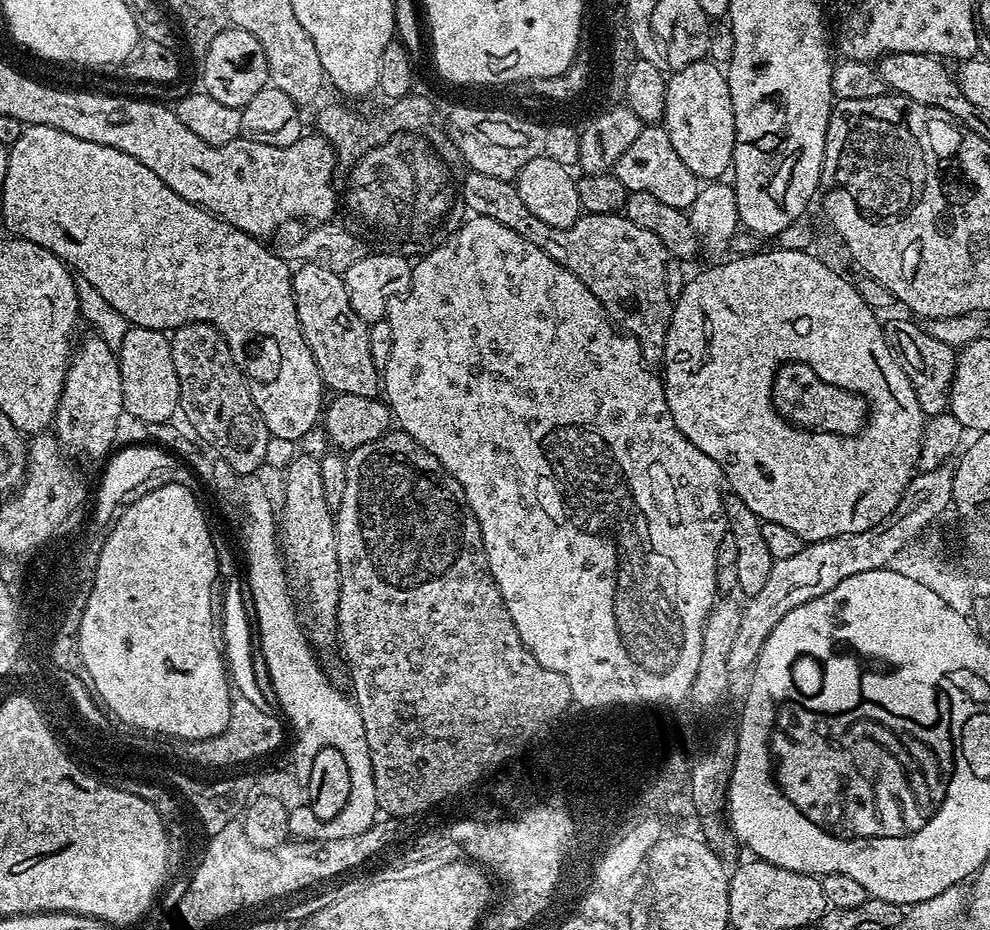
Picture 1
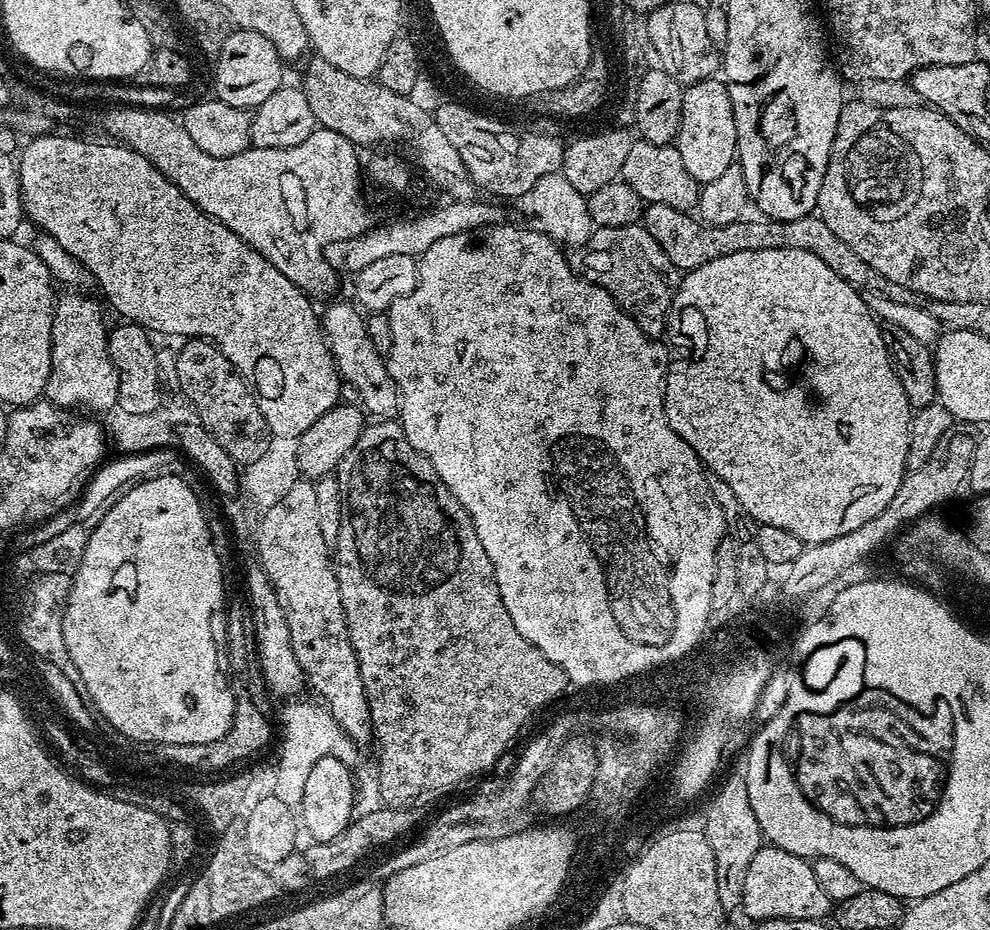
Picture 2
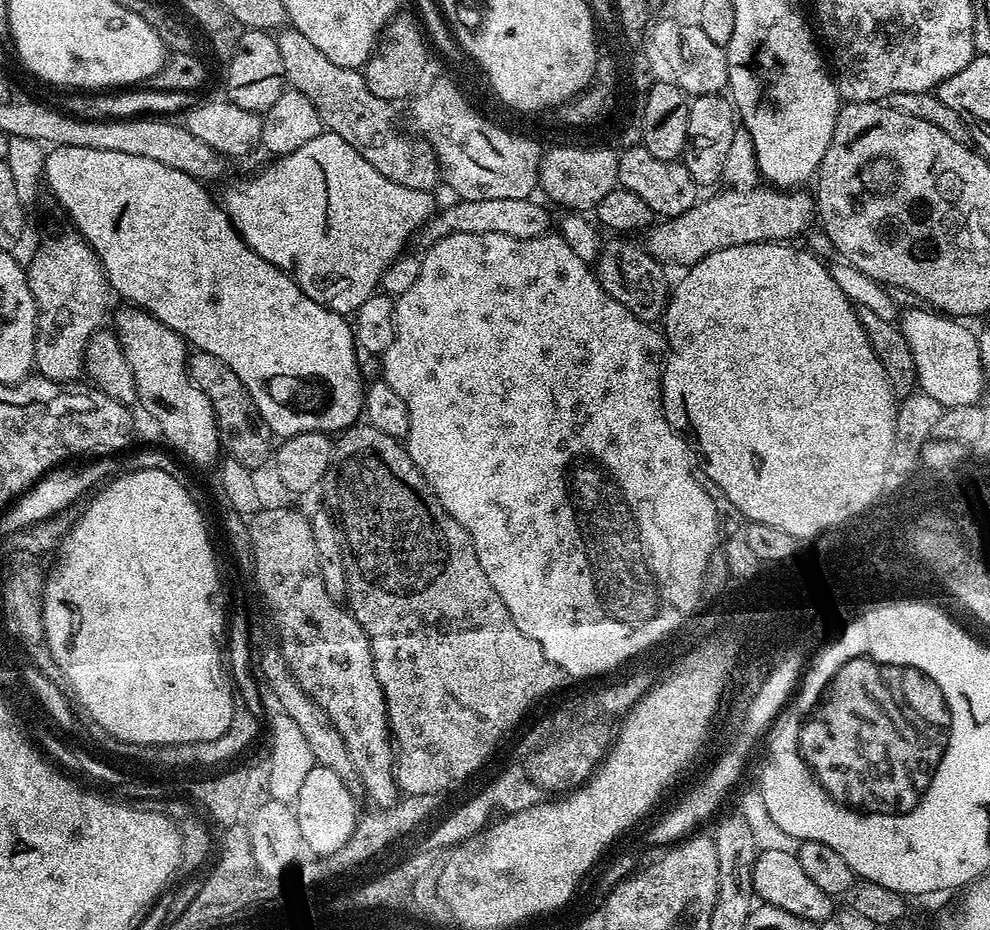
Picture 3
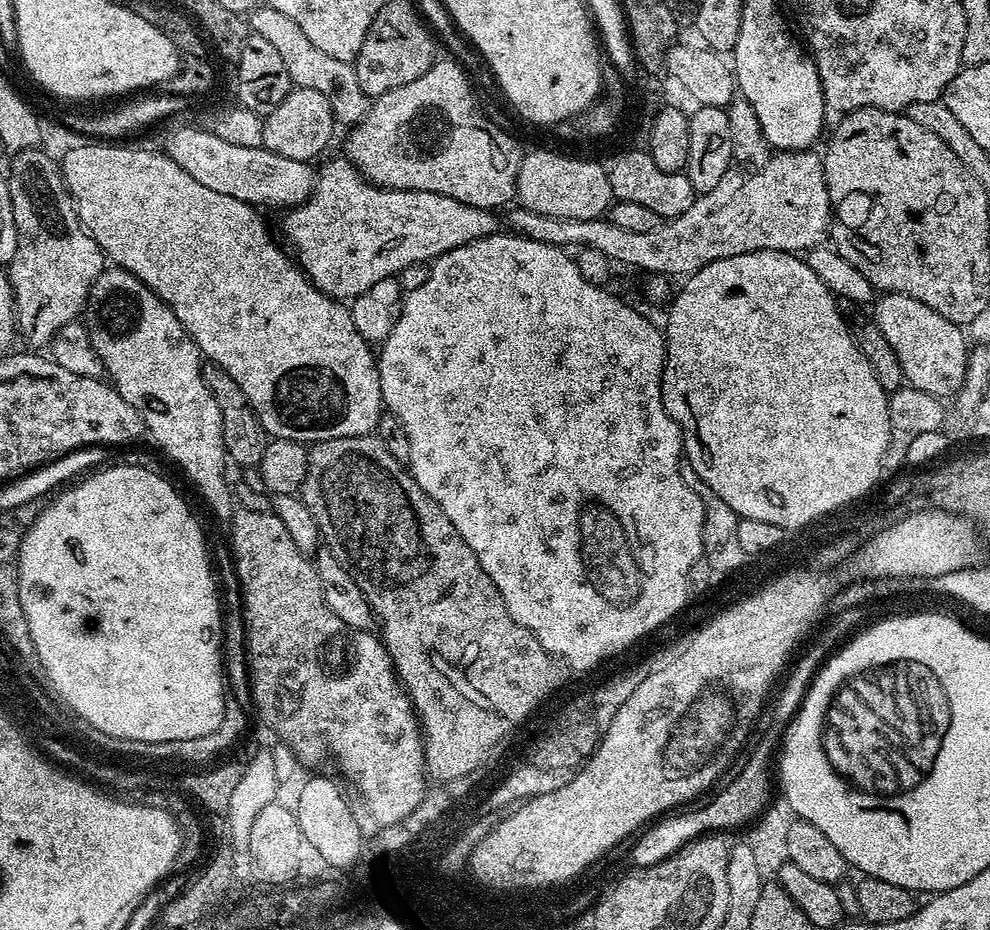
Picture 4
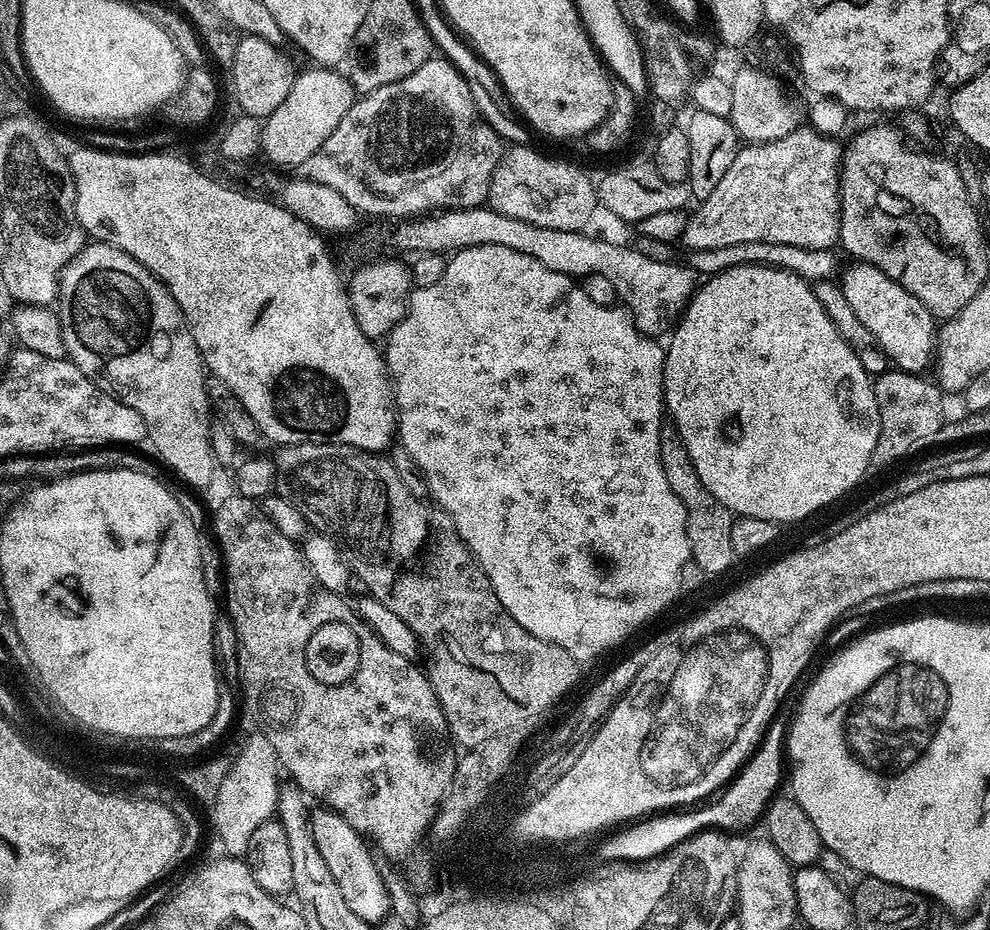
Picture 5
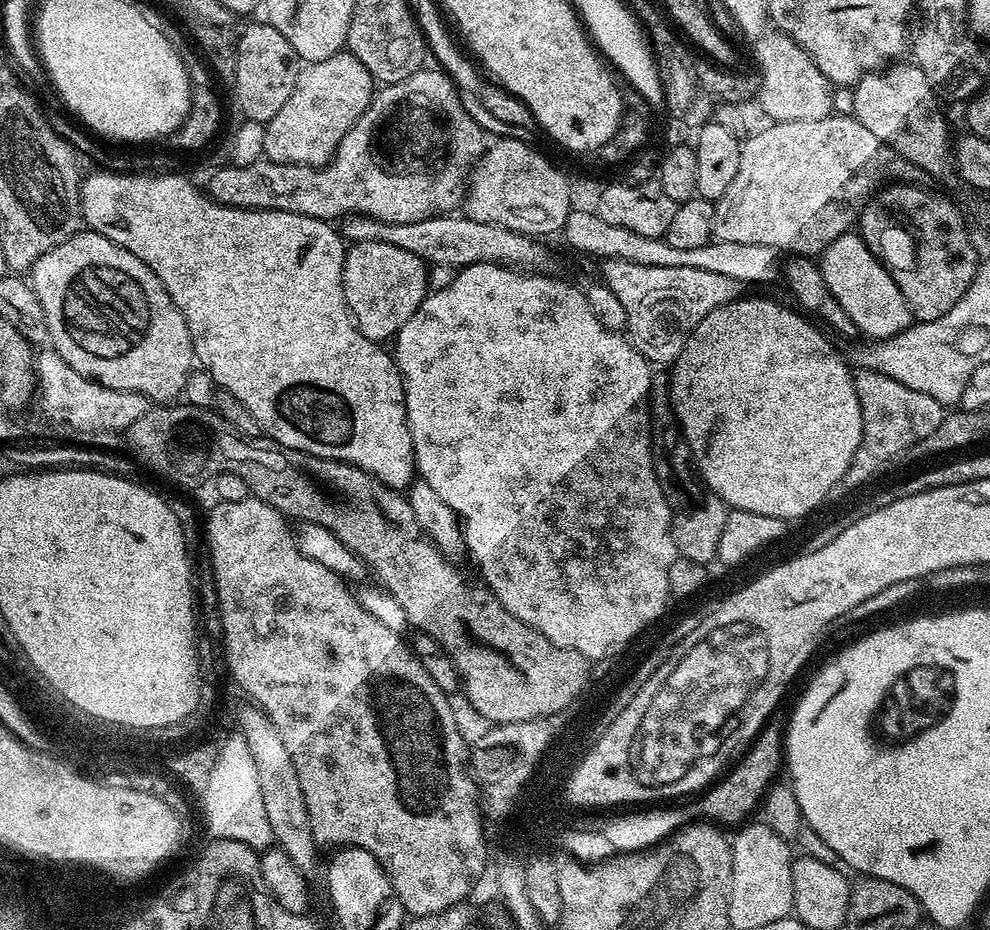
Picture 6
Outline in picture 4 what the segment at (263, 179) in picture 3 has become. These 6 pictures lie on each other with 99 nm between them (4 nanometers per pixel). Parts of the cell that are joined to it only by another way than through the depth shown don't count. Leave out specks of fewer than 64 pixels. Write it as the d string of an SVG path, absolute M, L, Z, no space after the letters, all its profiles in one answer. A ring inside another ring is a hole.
M339 159L328 160L318 168L316 187L306 203L283 213L284 236L288 239L287 247L295 263L309 282L332 300L351 302L357 296L366 294L374 282L399 277L404 267L414 266L415 263L428 264L458 246L497 235L495 211L466 206L446 194L379 188L377 184L369 184L350 160Z

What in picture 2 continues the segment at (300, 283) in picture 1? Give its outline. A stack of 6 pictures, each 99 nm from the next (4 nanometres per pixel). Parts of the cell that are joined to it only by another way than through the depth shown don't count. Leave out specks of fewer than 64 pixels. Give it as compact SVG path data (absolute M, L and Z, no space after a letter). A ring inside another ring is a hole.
M355 303L332 304L322 312L324 338L328 341L328 351L336 363L341 381L348 384L360 395L358 404L369 417L392 418L400 410L400 391L396 389L394 378L388 369L388 361L374 346L368 333L368 325L361 309Z

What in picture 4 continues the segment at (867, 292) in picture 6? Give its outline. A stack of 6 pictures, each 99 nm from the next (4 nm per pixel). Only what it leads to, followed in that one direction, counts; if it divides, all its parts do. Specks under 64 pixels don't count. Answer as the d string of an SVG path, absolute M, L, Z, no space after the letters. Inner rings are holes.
M897 292L883 293L875 301L875 308L874 326L884 335L886 342L890 342L894 354L898 354L907 387L926 390L926 394L941 398L951 397L959 391L967 374L970 351L961 325L942 318L942 314L930 310L926 302L918 302L918 298Z

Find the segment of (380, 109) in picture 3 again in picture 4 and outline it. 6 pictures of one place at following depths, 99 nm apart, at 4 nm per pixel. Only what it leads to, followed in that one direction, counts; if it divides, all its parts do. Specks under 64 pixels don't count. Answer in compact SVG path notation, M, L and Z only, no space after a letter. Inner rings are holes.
M257 6L247 13L246 19L249 29L255 35L266 38L266 42L270 42L274 50L278 50L286 66L286 74L290 74L295 87L318 90L318 94L326 97L330 102L332 119L337 125L355 126L359 124L363 116L368 113L370 97L362 90L362 86L358 86L358 74L349 61L330 58L330 54L318 50L318 46L314 46L314 42L310 42L306 34L302 34L298 22L286 18L286 14L281 14L278 10L267 6Z

